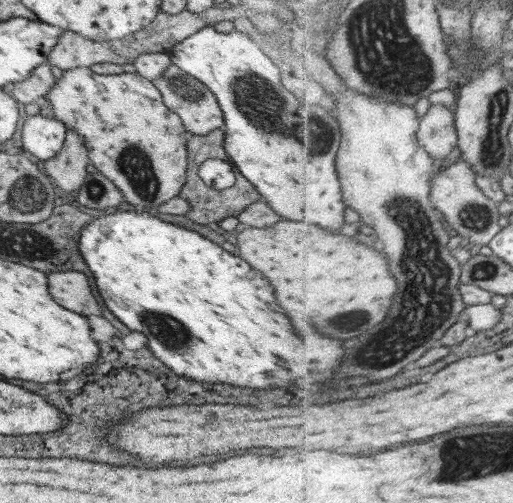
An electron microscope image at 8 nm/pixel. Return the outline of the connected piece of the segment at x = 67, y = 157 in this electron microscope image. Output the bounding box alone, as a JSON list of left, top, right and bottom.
[44,129,89,194]

